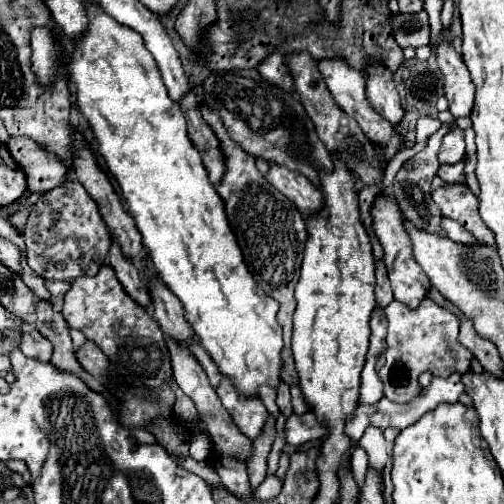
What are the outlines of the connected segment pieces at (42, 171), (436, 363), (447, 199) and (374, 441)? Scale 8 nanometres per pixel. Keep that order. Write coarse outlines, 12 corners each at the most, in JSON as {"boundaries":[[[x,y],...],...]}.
{"boundaries":[[[27,137],[7,147],[29,191],[63,185],[67,169]],[[429,301],[385,307],[385,397],[409,403],[419,375],[467,371],[459,319]],[[467,185],[433,193],[441,215],[459,221],[483,245],[493,231],[479,217],[479,199]],[[369,425],[355,447],[365,449],[369,469],[383,479],[387,463],[385,437]]]}

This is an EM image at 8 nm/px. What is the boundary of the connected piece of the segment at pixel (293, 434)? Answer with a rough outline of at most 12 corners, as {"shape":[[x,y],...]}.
{"shape":[[291,413],[285,443],[303,445],[321,439],[313,413]]}

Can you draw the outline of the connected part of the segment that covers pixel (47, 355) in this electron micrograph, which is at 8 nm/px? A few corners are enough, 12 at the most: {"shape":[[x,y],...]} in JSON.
{"shape":[[35,329],[21,335],[23,355],[47,363],[51,343]]}

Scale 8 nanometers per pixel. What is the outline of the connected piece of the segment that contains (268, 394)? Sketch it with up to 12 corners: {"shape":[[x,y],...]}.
{"shape":[[269,385],[259,387],[259,399],[269,413],[279,415],[277,391]]}

